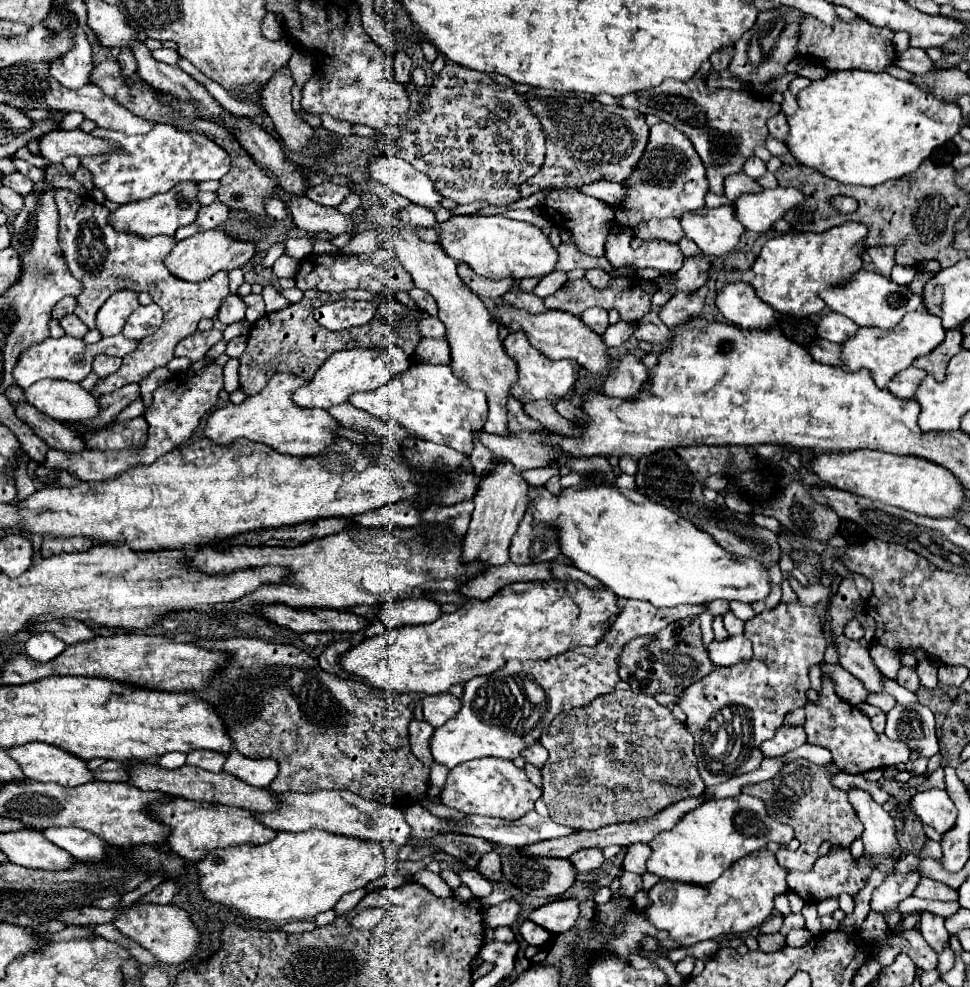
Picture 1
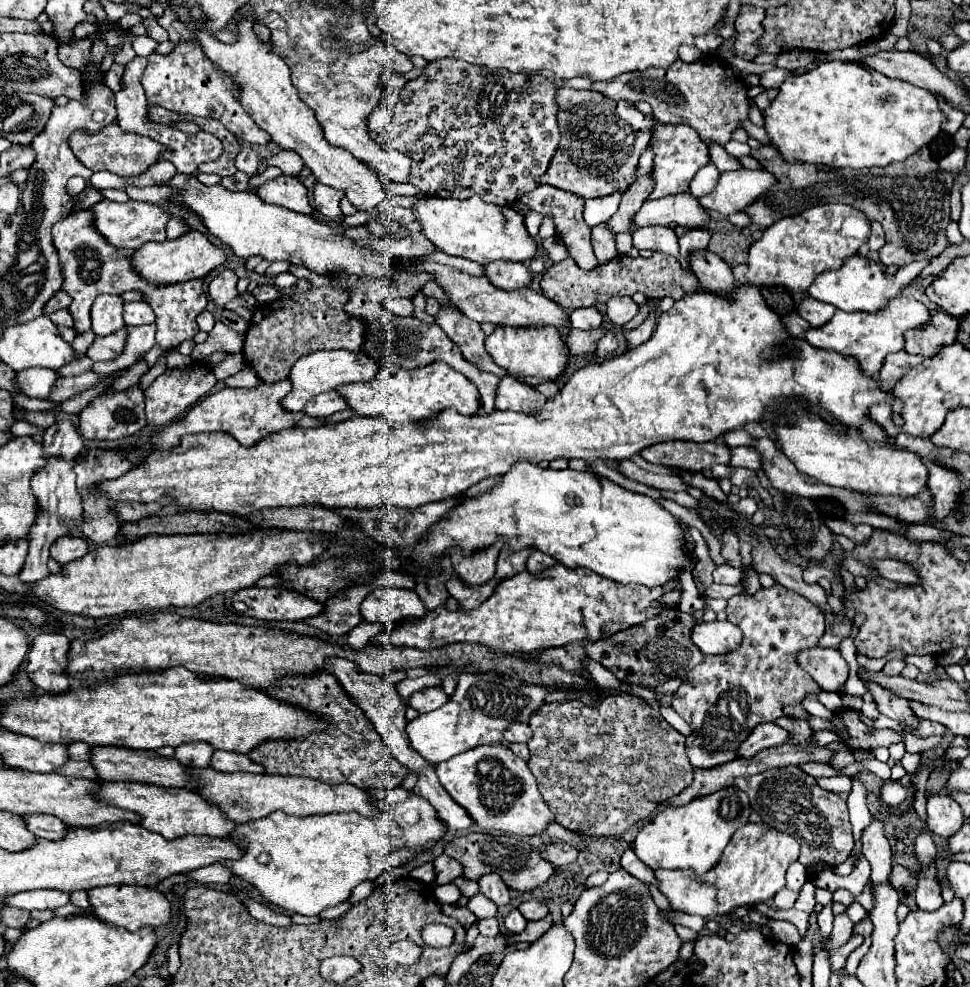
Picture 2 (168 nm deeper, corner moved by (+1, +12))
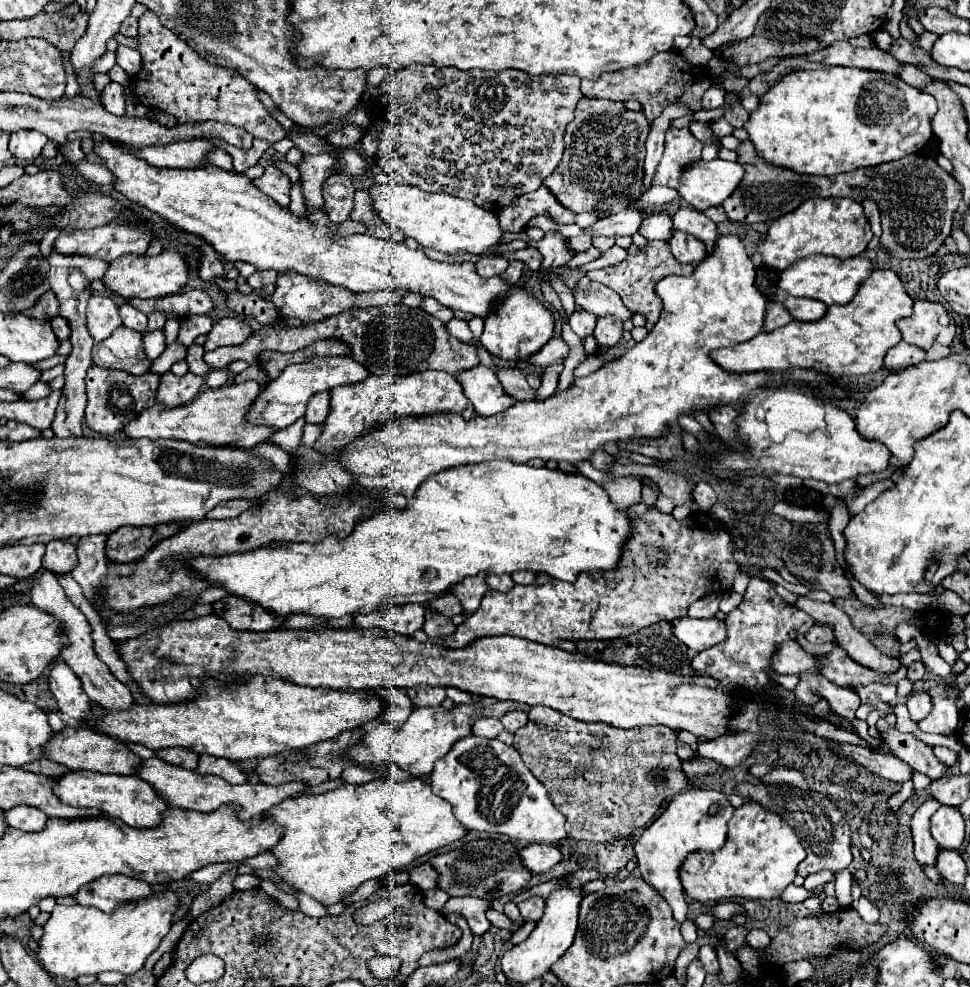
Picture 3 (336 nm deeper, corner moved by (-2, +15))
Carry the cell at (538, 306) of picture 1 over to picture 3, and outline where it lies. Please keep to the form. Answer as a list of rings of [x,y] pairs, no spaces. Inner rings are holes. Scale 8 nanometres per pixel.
[[[482,257],[478,263],[476,263],[476,273],[480,277],[494,277],[494,275],[500,275],[502,271],[506,271],[506,259],[504,257]]]

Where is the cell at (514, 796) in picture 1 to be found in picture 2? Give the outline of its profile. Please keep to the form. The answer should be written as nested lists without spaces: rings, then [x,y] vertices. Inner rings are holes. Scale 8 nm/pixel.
[[[503,744],[479,746],[471,752],[463,752],[443,764],[437,764],[435,772],[443,788],[471,814],[479,828],[515,836],[531,836],[543,832],[545,826],[555,820],[537,790],[535,776],[531,774],[527,762]]]

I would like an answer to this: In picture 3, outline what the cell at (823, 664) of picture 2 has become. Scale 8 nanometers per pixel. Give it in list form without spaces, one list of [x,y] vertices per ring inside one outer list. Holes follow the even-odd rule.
[[[784,641],[776,647],[772,657],[772,669],[776,673],[792,673],[800,675],[804,671],[818,671],[816,669],[814,655],[806,653],[796,641]]]

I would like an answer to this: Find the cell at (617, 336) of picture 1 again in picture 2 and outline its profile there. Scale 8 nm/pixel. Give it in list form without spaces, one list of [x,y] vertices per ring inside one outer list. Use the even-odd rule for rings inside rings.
[[[607,326],[595,328],[595,330],[571,330],[567,334],[567,346],[573,356],[577,354],[593,354],[599,338],[603,338],[609,332]]]

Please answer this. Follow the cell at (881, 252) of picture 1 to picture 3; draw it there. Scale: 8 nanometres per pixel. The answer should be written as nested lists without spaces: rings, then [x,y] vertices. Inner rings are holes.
[[[862,201],[862,207],[864,207],[864,213],[866,213],[866,217],[868,217],[868,221],[870,221],[870,225],[872,225],[872,233],[876,235],[876,237],[880,237],[882,235],[882,229],[880,229],[880,215],[878,215],[878,205],[874,203],[874,201]]]

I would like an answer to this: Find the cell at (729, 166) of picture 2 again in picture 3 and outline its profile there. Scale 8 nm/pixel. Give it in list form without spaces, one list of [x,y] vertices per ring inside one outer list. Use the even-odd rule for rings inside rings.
[[[692,121],[692,123],[688,125],[688,129],[690,129],[690,133],[692,133],[696,139],[700,139],[702,143],[716,141],[716,143],[718,143],[718,147],[720,147],[720,139],[718,139],[718,137],[714,137],[714,133],[712,133],[712,131],[710,131],[710,127],[708,127],[708,123],[704,123],[704,121]]]

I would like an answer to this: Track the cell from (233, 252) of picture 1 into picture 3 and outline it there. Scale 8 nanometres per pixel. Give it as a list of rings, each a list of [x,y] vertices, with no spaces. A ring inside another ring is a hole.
[[[166,251],[156,257],[118,257],[118,261],[110,263],[110,269],[104,273],[102,283],[104,287],[114,293],[116,297],[124,299],[156,299],[178,293],[188,281],[188,265],[180,253]]]

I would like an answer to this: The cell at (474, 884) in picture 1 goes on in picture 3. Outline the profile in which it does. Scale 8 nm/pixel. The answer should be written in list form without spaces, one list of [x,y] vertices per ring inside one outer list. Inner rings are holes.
[[[428,863],[416,865],[416,867],[410,869],[410,883],[412,883],[414,887],[422,889],[422,891],[436,887],[434,877],[436,877],[436,873],[434,873],[434,869],[432,869]]]

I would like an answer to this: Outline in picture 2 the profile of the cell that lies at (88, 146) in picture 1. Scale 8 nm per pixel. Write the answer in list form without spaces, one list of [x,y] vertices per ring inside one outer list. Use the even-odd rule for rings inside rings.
[[[109,124],[107,128],[103,128],[99,132],[77,130],[69,136],[69,148],[89,170],[93,170],[93,172],[109,170],[119,176],[139,176],[151,164],[155,164],[159,152],[163,152],[163,146],[159,142],[139,136],[139,134],[127,134],[119,128],[119,124]]]

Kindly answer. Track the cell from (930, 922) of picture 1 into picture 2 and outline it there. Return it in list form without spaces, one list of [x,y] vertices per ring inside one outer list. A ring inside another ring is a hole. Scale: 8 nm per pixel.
[[[935,866],[921,870],[921,880],[917,882],[917,906],[925,912],[933,912],[943,906],[941,884],[935,878]]]

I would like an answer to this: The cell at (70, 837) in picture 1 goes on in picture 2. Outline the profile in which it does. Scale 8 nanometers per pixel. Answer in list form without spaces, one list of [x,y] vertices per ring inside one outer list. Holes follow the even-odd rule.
[[[23,816],[27,828],[45,840],[61,840],[67,834],[67,824],[63,824],[57,816]]]

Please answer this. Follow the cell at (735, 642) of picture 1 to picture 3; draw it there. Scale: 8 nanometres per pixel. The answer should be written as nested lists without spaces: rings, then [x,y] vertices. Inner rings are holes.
[[[682,617],[670,621],[672,633],[676,639],[680,639],[688,649],[700,653],[704,649],[710,649],[726,639],[726,625],[724,621],[712,619],[692,619]]]

